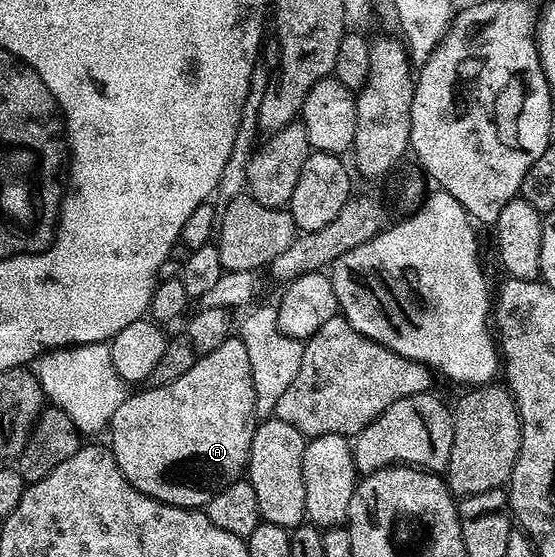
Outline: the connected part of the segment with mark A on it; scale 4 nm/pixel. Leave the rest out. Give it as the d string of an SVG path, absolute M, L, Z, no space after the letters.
M231 335L216 350L209 351L196 359L193 367L189 367L189 371L185 371L185 375L181 375L181 379L173 379L173 383L168 385L156 385L140 389L143 390L140 393L132 392L121 403L121 407L117 407L109 426L109 434L111 433L110 451L117 459L117 467L121 467L125 479L133 487L137 487L137 491L141 491L158 501L164 501L167 505L180 505L183 509L199 509L206 507L213 499L213 495L217 495L225 487L229 487L229 483L238 481L244 476L249 459L249 447L253 443L253 431L257 424L257 414L255 412L253 375L249 367L249 354L245 352L243 340L237 335Z

